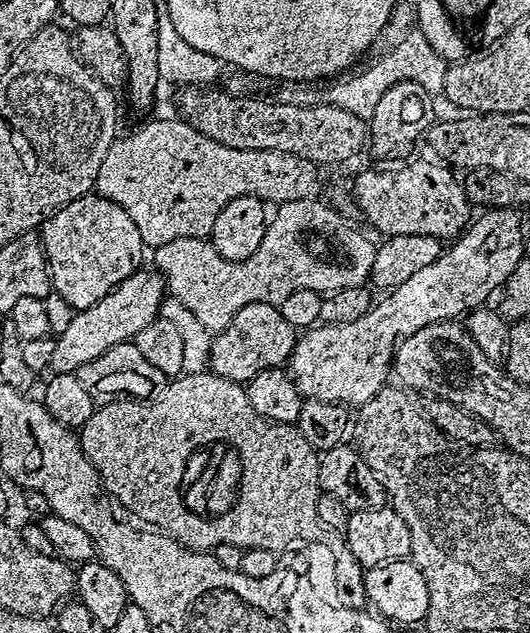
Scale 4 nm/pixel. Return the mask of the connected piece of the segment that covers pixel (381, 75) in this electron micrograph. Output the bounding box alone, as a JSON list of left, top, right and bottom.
[277,28,448,120]

